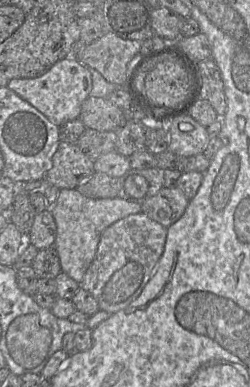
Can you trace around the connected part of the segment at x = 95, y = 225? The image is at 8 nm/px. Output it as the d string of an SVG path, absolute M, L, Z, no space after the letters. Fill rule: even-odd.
M61 189L50 211L56 222L53 247L58 253L62 272L80 284L95 258L102 232L118 220L142 212L142 207L139 203L119 197L94 199L84 196L77 189Z

